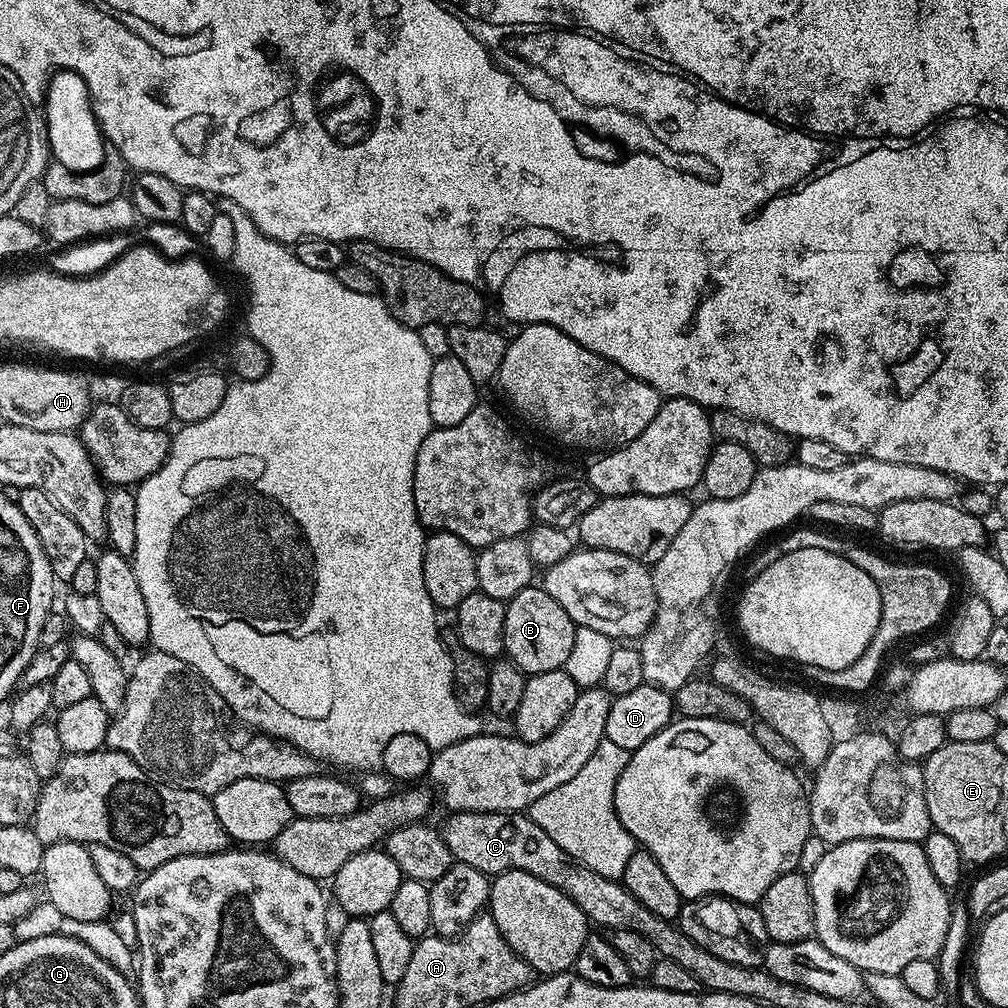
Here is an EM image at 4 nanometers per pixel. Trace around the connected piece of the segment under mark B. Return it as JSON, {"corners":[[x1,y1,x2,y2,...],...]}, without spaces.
{"corners":[[543,586,524,588,506,604,504,652,528,676,537,676,550,670,561,670,570,658,578,625,546,594]]}

